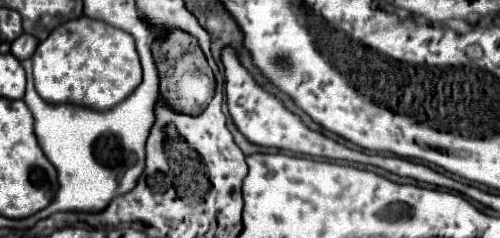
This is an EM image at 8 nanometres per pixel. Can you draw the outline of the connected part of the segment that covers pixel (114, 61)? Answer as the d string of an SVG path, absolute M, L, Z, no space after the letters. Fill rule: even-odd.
M71 19L51 31L33 55L35 89L47 103L75 103L99 111L121 103L141 83L141 63L133 37L99 19Z

